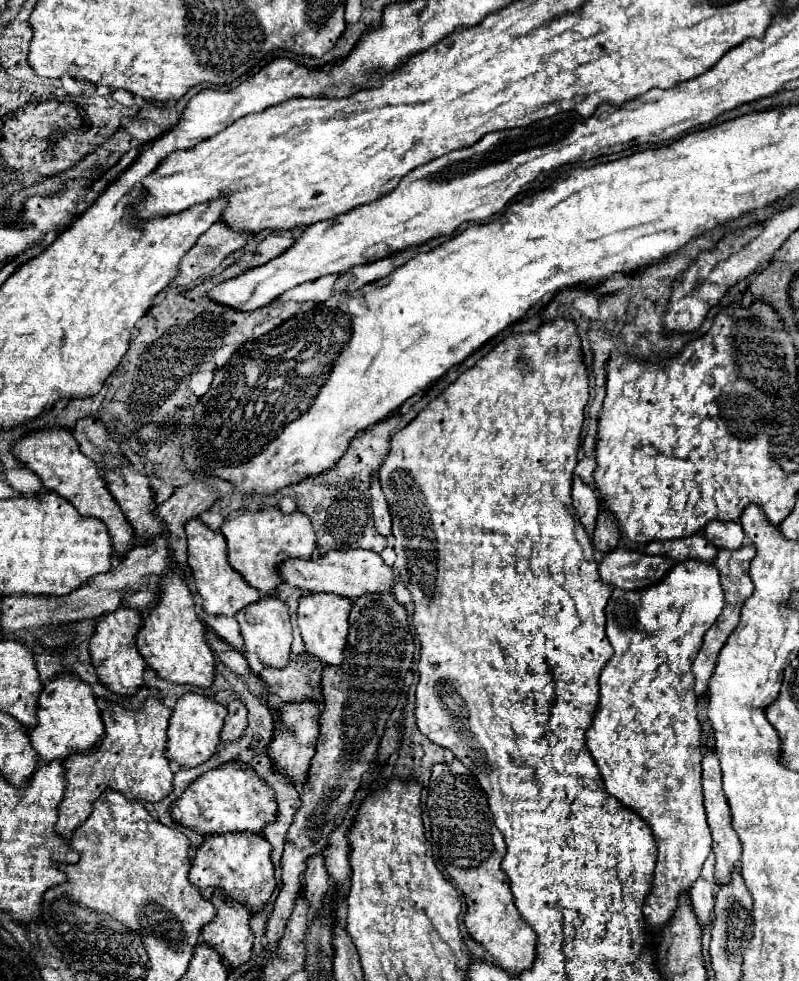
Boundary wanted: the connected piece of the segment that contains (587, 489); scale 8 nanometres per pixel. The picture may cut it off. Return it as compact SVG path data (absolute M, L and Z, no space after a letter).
M577 478L573 480L573 508L577 510L581 524L585 526L585 530L591 536L595 522L597 522L597 516L599 516L599 500L597 500L593 486L583 484Z

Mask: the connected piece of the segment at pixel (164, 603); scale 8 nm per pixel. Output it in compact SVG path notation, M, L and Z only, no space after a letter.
M167 572L161 580L161 598L149 610L143 626L137 634L137 648L147 666L157 672L159 678L173 684L189 684L197 688L211 688L215 678L215 656L205 642L205 626L195 612L195 600L187 588L181 572Z

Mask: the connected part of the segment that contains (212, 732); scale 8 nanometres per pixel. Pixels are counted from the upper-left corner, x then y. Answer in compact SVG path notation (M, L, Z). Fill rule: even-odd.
M185 694L183 698L179 698L169 720L169 732L167 732L169 740L167 740L165 758L169 762L175 762L179 768L195 768L197 764L209 760L213 752L217 752L219 732L223 728L225 716L227 716L227 708L207 696Z

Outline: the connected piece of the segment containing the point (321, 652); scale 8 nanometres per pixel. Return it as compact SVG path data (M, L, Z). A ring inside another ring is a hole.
M311 594L299 600L297 624L301 628L305 650L327 666L339 666L343 662L343 648L345 648L347 632L349 632L347 618L349 618L351 606L353 606L351 600L335 596L335 594Z

